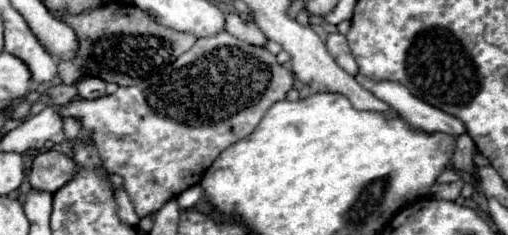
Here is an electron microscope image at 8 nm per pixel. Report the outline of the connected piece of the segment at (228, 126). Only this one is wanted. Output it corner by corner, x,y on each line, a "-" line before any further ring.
218,32
208,38
198,38
196,44
182,54
178,66
174,66
174,76
164,76
158,82
142,82
138,86
122,86
112,96
66,104
66,116
78,118
92,134
92,142
102,156
104,168
110,174
120,174
124,178
124,188
136,214
142,218
154,214
168,200
198,184
218,154
246,138
258,126
266,110
274,102
286,98
292,84
292,72
280,66
276,56
266,48
246,44
228,32

